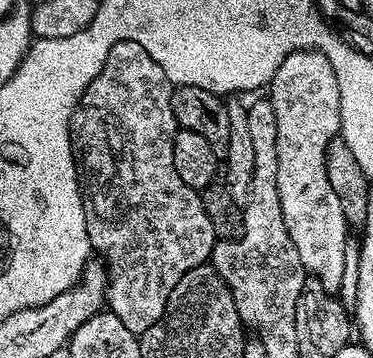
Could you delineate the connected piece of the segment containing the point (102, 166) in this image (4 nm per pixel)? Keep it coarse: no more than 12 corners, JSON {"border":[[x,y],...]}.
{"border":[[119,41],[69,118],[107,307],[135,333],[215,242],[173,88]]}

